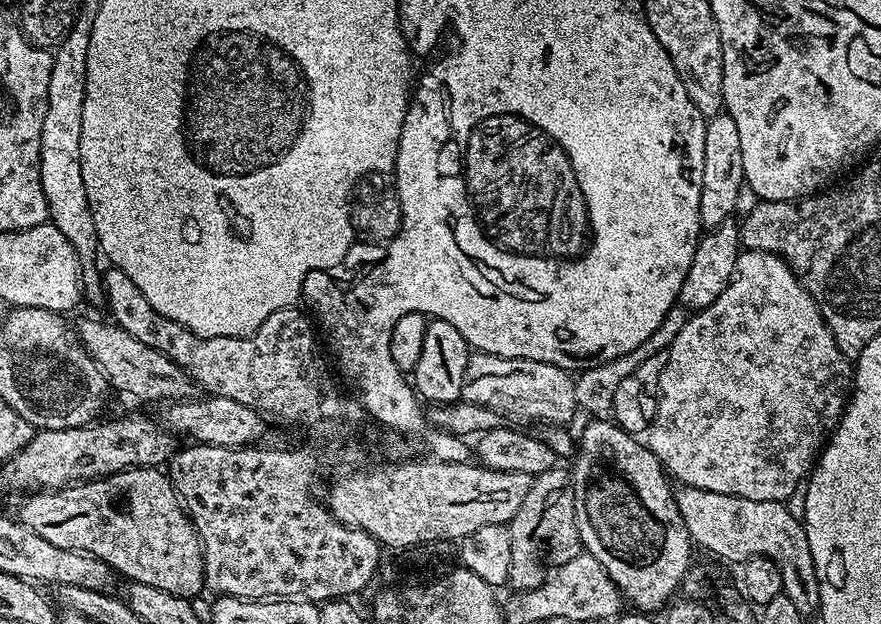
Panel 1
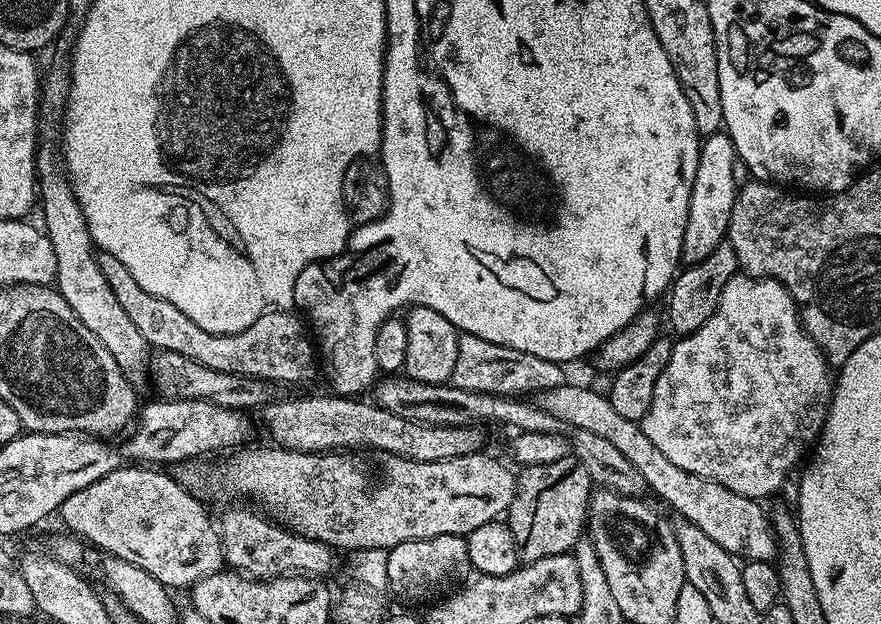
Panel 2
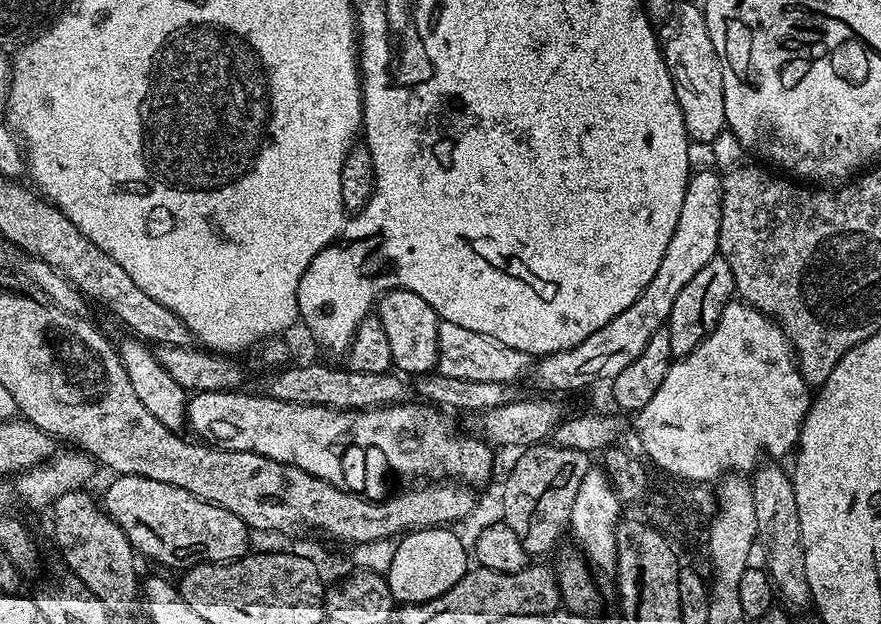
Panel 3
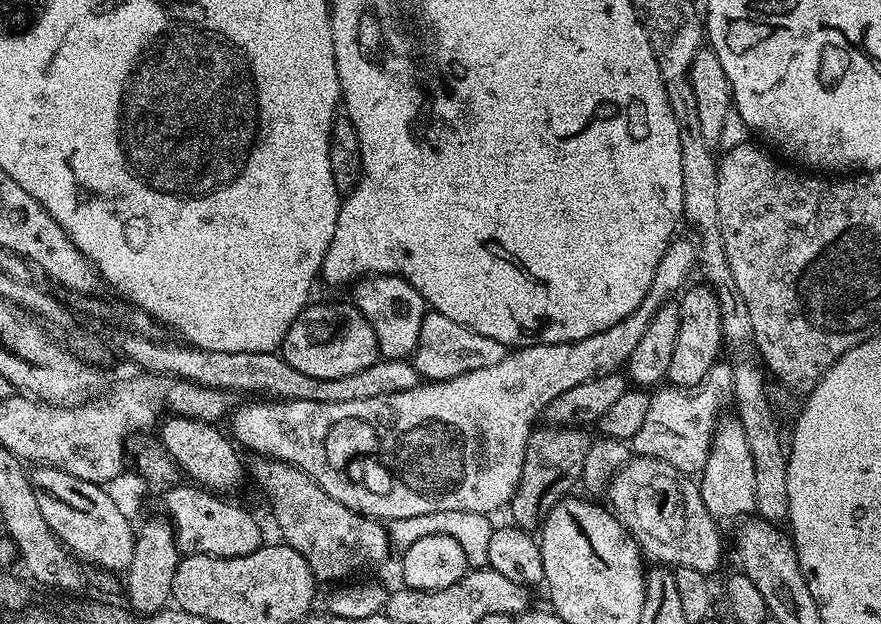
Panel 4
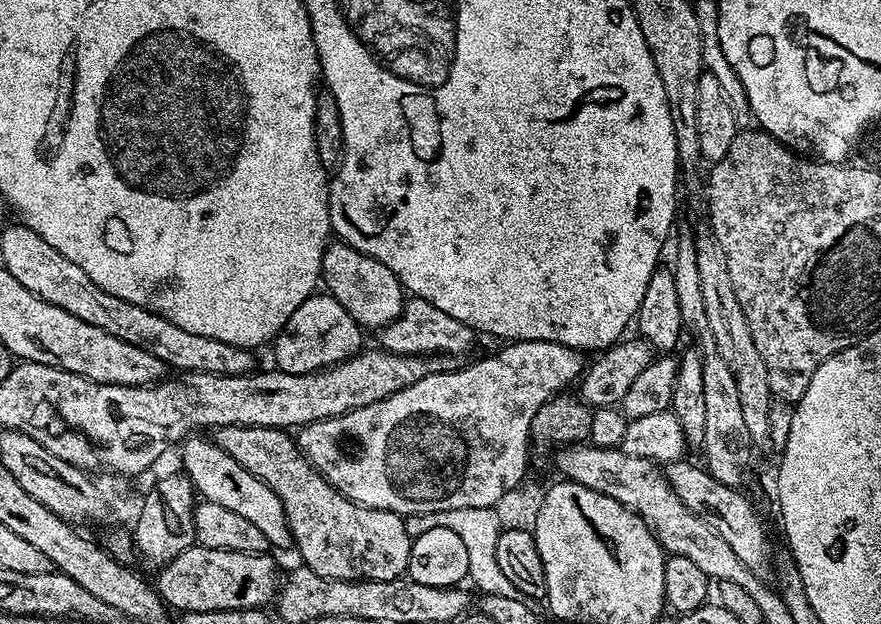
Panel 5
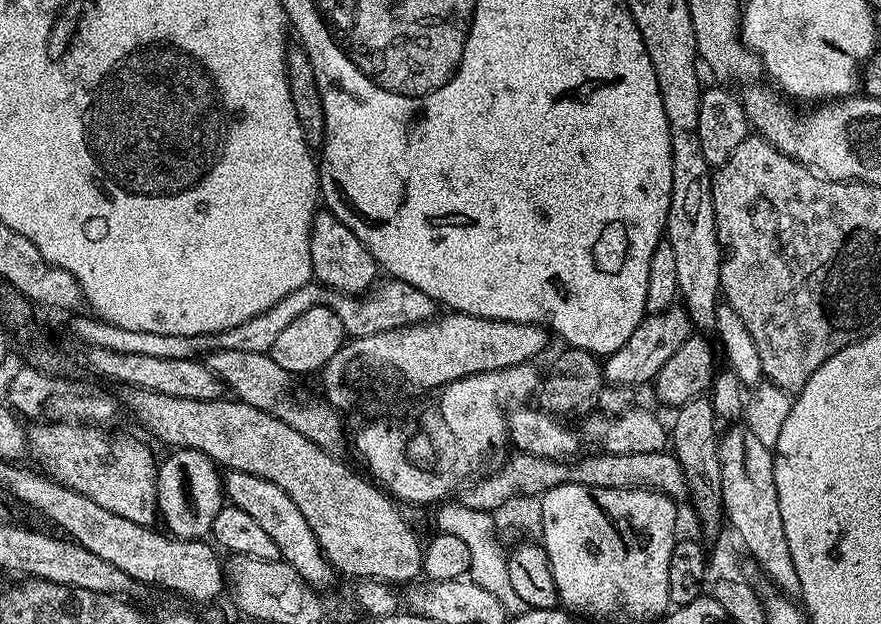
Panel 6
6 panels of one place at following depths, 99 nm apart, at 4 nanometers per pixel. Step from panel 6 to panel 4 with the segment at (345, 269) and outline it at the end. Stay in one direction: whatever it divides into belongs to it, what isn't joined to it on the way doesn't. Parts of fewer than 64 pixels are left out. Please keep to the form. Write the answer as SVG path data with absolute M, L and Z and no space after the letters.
M375 274L355 281L352 290L351 303L364 315L366 322L374 326L381 357L386 360L408 360L418 346L418 334L424 321L426 305L422 294L418 294L418 290L414 290L414 286L401 276Z

